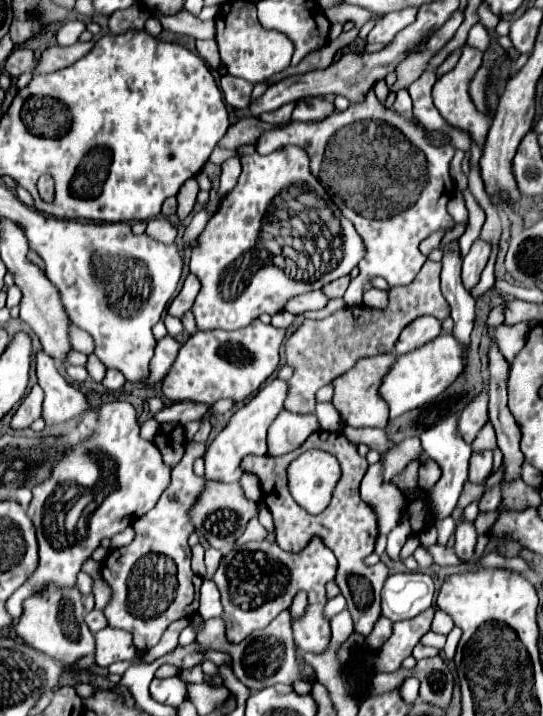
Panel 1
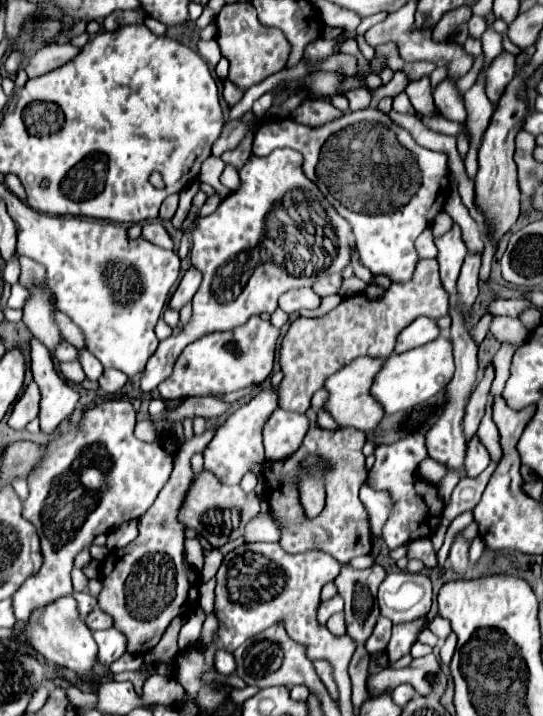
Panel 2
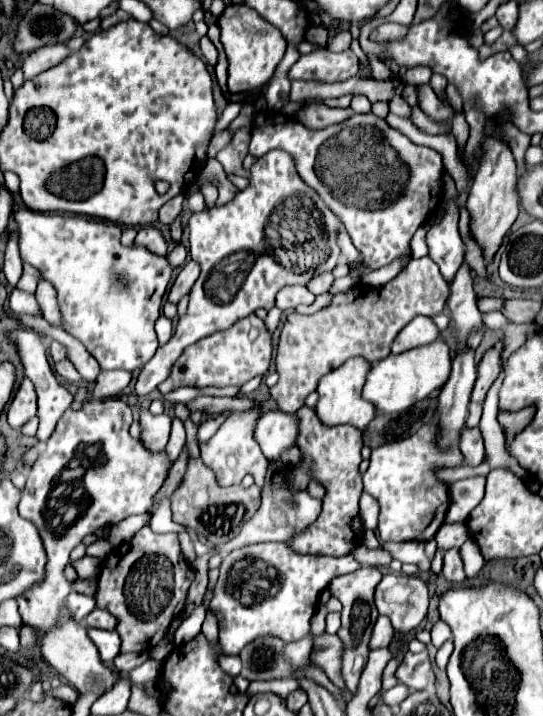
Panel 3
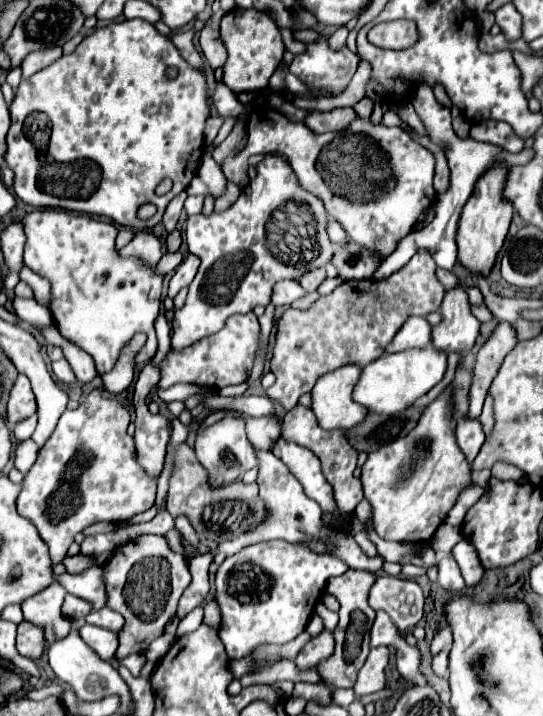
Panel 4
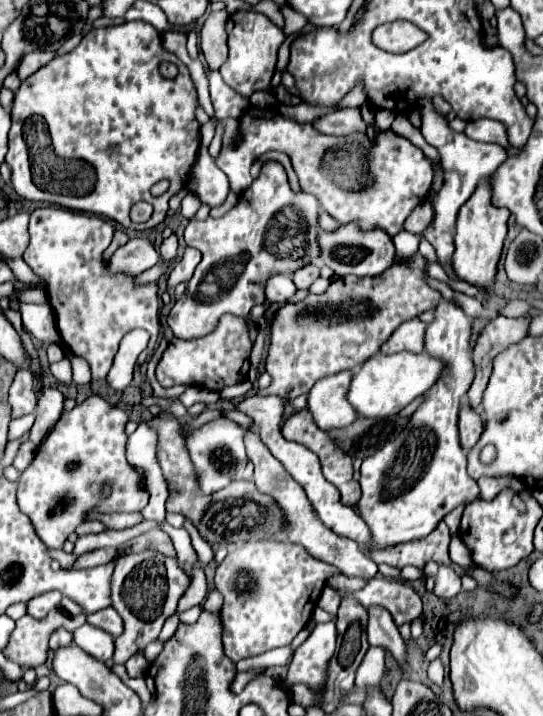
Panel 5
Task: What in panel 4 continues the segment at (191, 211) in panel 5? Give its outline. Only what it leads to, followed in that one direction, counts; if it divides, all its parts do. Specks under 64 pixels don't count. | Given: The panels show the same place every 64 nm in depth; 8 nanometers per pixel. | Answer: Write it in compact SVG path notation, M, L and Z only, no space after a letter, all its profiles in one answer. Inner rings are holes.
M188 196L186 198L186 204L184 204L184 210L192 216L192 214L198 214L202 212L202 202L204 202L204 196Z

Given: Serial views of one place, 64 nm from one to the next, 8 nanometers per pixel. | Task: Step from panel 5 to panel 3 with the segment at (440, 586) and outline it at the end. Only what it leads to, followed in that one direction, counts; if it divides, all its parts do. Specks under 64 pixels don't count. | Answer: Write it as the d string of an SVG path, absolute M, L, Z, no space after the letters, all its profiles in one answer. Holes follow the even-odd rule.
M450 548L450 550L446 550L442 574L444 574L450 582L456 582L456 584L460 584L460 582L466 578L466 574L464 574L464 562L462 562L462 556L460 556L460 548Z

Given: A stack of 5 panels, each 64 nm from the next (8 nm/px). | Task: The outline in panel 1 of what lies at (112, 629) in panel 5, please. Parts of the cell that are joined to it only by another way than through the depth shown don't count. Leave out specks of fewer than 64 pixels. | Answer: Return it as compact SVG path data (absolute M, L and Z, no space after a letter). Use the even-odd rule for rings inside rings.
M92 610L92 612L86 614L86 626L90 628L90 632L98 632L98 630L106 628L108 622L106 622L106 616L100 610Z

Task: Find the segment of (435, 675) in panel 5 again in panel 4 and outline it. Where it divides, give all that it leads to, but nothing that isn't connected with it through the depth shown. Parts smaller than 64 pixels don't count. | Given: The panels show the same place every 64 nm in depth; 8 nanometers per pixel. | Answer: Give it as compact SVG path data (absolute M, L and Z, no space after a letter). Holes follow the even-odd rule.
M444 648L440 654L436 654L434 656L434 660L432 660L432 668L434 668L434 672L438 674L438 676L446 676L448 674L448 652L450 652L450 648Z

